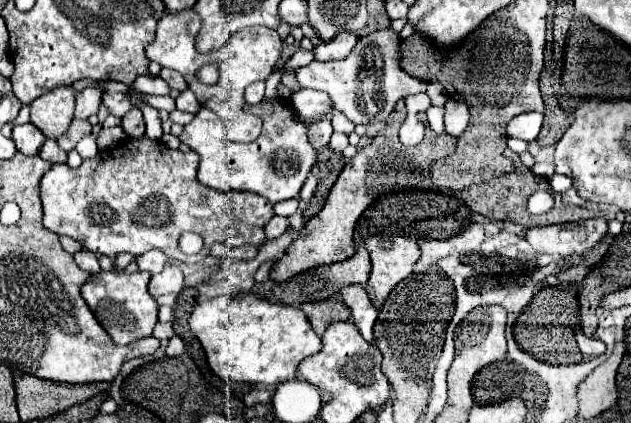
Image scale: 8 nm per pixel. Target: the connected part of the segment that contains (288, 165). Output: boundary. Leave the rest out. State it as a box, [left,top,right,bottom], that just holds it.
[181,101,317,203]

